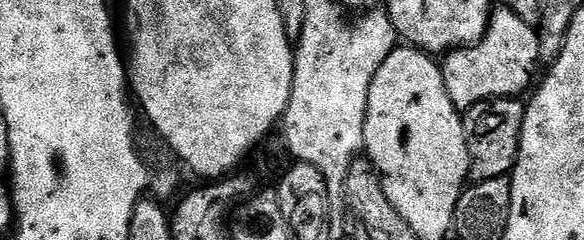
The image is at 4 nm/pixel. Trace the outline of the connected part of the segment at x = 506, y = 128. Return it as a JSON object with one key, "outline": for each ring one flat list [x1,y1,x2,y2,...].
{"outline":[[521,98,489,99,465,112,466,140,470,146,470,179,475,183,509,176,518,160,526,103]]}

